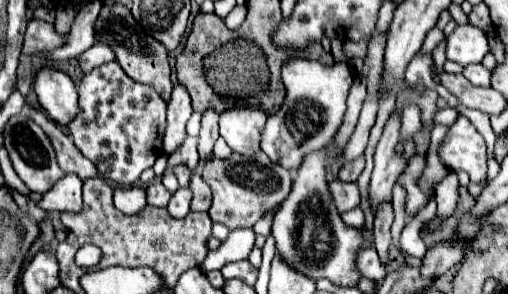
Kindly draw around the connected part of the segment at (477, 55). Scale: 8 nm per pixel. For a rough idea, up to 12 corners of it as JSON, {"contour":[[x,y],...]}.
{"contour":[[458,25],[446,39],[446,59],[480,63],[488,53],[486,33]]}

